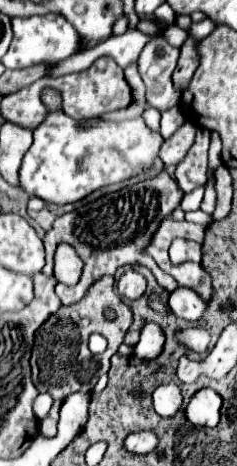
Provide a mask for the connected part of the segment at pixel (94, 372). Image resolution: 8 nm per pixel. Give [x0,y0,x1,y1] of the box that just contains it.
[31,275,133,437]

